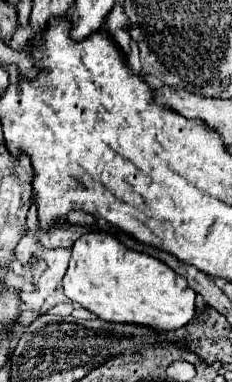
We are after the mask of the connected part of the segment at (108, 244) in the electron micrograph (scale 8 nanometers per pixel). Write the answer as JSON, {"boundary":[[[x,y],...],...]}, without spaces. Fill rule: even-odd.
{"boundary":[[[88,233],[74,243],[62,283],[68,299],[84,305],[84,309],[108,323],[132,323],[170,331],[184,327],[196,315],[196,291],[188,291],[184,277],[178,277],[162,261],[124,247],[108,233]]]}

